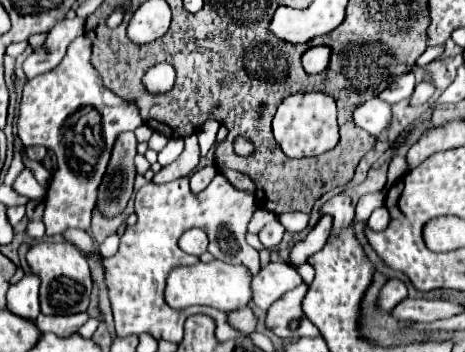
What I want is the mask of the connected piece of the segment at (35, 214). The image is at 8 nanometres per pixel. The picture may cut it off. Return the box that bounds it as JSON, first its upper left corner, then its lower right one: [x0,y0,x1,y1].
[26,200,44,221]

